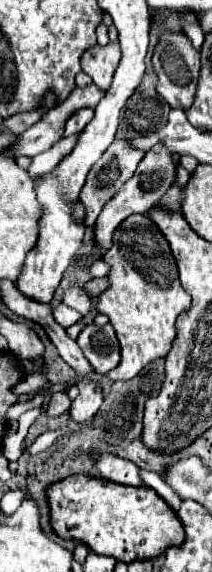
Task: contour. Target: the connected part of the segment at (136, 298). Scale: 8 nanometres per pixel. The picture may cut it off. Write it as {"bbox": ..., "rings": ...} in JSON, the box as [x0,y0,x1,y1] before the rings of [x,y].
{"bbox":[98,215,190,381],"rings":[[[132,215],[114,231],[114,245],[104,255],[112,267],[108,273],[110,287],[98,297],[98,313],[108,315],[110,325],[122,347],[120,365],[108,377],[112,381],[134,379],[148,363],[170,353],[176,339],[176,319],[190,309],[190,295],[178,281],[176,261],[172,259],[168,241],[146,215]]]}

